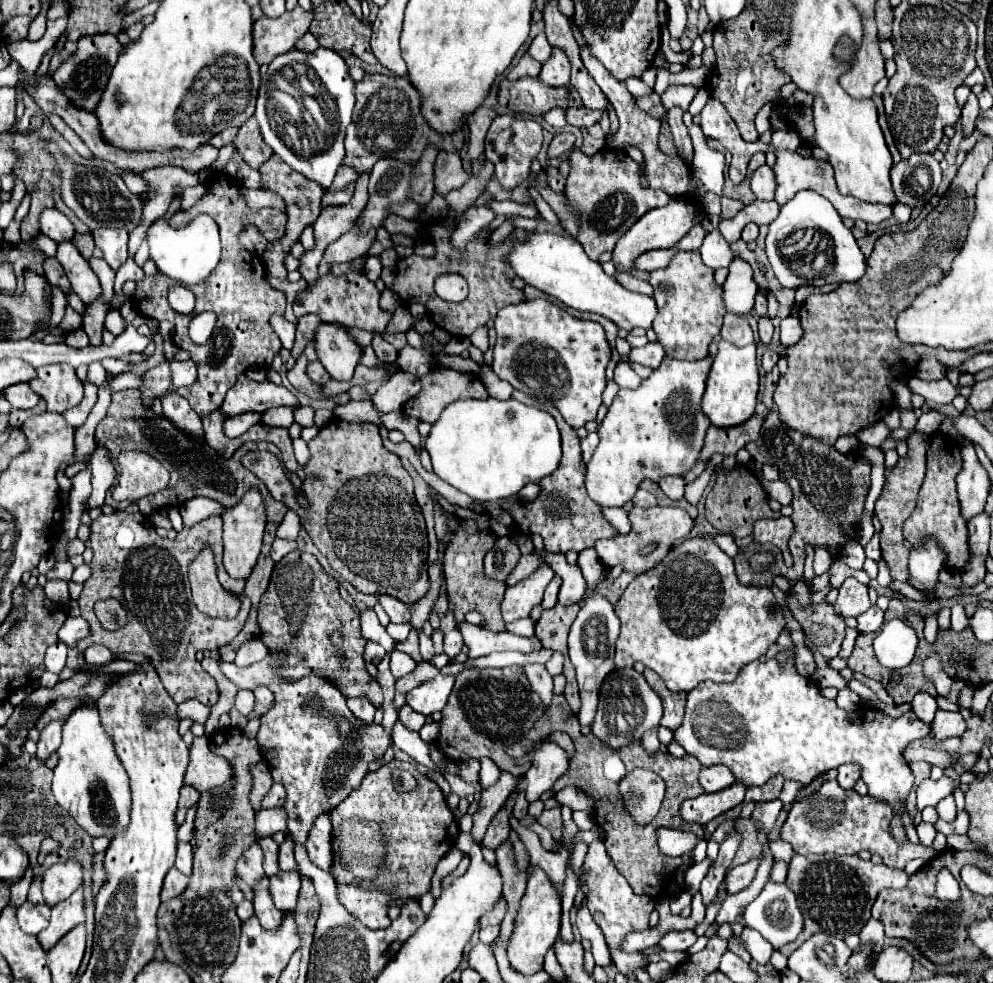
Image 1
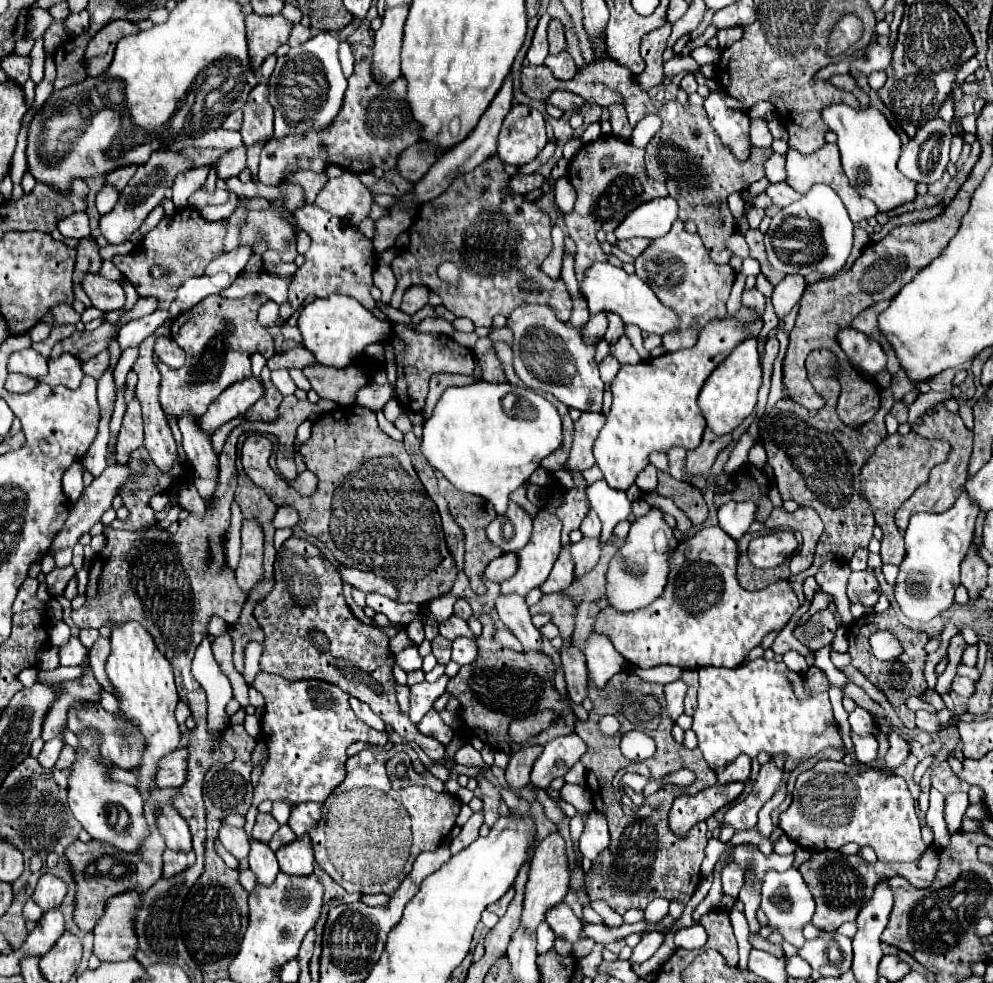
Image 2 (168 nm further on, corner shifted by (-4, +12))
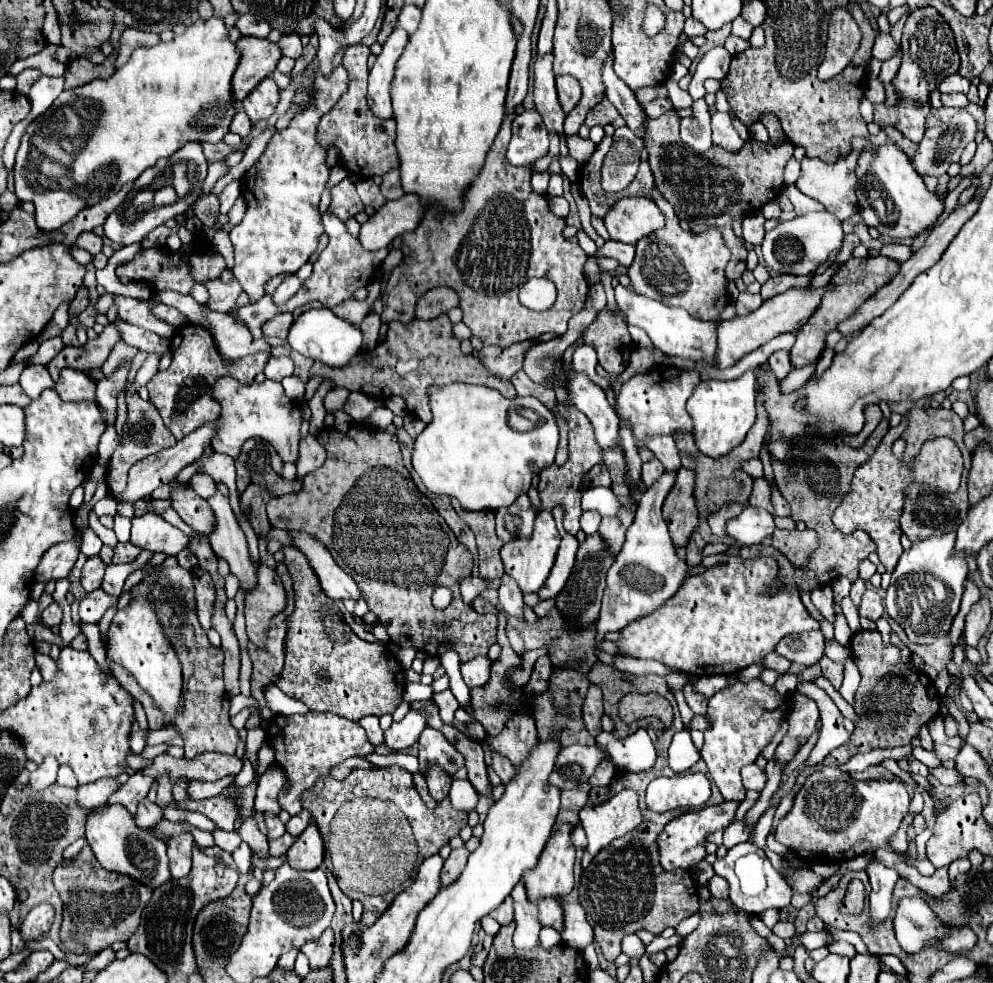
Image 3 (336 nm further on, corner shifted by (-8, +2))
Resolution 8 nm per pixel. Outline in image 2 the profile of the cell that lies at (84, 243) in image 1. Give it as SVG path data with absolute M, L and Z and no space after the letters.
M85 237L79 241L79 245L75 247L77 251L77 263L75 263L75 273L73 273L73 281L75 283L81 283L83 279L83 273L91 271L99 271L101 265L103 265L103 259L99 255L99 247L97 243L91 239L91 237Z

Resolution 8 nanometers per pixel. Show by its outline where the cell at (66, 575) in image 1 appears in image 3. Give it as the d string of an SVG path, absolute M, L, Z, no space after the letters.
M51 603L51 605L41 613L43 627L49 627L49 629L55 627L55 625L59 625L61 619L63 619L63 611L61 611L61 607L59 607L57 603Z

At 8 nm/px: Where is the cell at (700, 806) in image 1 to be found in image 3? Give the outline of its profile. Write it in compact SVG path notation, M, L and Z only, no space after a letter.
M725 801L721 805L713 805L713 807L703 807L691 813L683 813L675 819L671 819L663 831L657 837L657 845L659 845L659 863L663 865L665 871L675 871L675 869L689 869L693 865L697 865L699 861L703 861L707 857L707 837L711 833L715 833L717 829L725 829L729 823L733 823L735 819L735 811L737 811L739 803L737 801Z

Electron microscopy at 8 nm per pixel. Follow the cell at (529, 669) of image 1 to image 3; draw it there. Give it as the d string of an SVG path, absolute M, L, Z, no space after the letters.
M507 573L501 577L501 587L499 587L499 603L505 615L509 617L517 617L523 619L523 593L517 587L517 583L513 581L513 577L509 577Z

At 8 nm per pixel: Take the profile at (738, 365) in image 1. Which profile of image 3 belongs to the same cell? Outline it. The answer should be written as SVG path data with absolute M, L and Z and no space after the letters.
M743 373L735 381L701 381L687 401L693 419L693 437L697 449L707 457L721 457L743 443L743 437L755 423L755 375Z

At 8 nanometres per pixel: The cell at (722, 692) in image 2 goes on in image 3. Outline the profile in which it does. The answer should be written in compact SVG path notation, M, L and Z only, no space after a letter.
M753 679L749 683L737 681L733 687L715 693L709 699L709 719L711 729L705 733L705 745L701 757L707 763L711 779L717 783L725 801L743 801L745 787L741 783L741 767L755 763L757 755L767 747L773 735L779 731L779 721L787 713L787 703L781 699L773 687Z

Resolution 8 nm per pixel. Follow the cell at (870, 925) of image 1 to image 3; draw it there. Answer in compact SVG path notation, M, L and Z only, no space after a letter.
M875 857L867 863L865 871L867 871L869 883L871 883L869 903L871 903L873 923L879 925L891 911L891 893L893 893L897 879L899 879L899 873L895 869L885 867Z

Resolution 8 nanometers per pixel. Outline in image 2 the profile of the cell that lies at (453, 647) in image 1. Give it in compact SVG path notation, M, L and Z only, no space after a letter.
M457 637L453 641L453 661L459 665L467 665L473 663L477 657L477 645L475 639L467 639L467 637Z

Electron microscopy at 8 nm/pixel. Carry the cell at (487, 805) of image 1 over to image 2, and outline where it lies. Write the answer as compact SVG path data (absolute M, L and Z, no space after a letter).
M477 811L477 813L473 813L471 819L463 825L461 833L451 841L451 845L449 845L451 853L455 855L455 853L459 853L461 849L465 849L469 843L473 843L473 841L479 837L481 825L483 825L483 811Z

